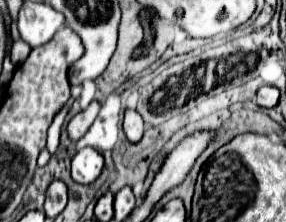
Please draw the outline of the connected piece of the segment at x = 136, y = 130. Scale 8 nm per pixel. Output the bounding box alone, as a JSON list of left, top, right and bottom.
[124,108,144,142]

